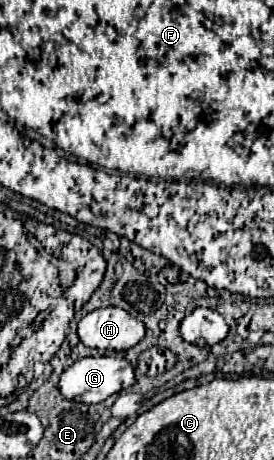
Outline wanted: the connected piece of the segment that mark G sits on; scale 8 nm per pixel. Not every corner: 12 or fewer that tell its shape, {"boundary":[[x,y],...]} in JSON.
{"boundary":[[84,357],[60,377],[78,403],[100,403],[136,383],[118,357]]}

